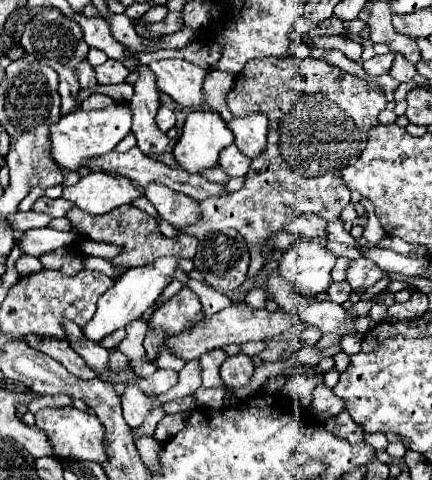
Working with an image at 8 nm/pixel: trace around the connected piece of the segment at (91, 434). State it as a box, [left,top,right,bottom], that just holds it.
[36,406,108,464]

